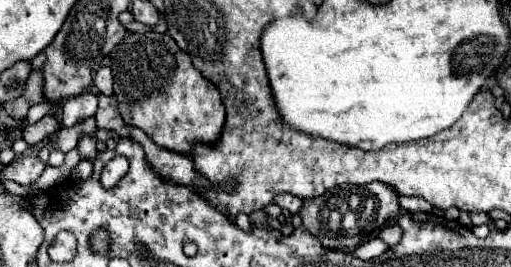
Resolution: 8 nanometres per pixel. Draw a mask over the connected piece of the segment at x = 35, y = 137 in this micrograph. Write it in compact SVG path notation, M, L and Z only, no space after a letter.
M40 123L34 127L34 131L30 131L30 127L28 125L24 125L24 127L20 127L20 131L22 131L22 137L24 137L24 141L28 143L28 145L36 145L36 143L42 143L48 135L48 125L46 127L42 127Z

